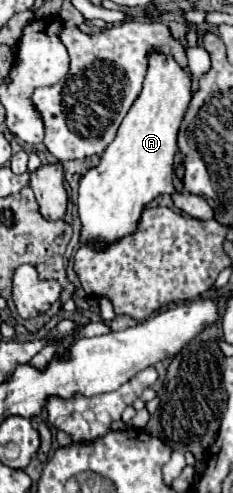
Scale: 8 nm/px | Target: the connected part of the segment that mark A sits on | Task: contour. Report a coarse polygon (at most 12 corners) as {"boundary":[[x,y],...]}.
{"boundary":[[150,53],[144,89],[80,179],[80,245],[102,251],[172,195],[190,73]]}

